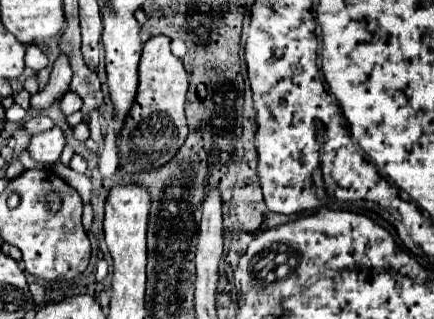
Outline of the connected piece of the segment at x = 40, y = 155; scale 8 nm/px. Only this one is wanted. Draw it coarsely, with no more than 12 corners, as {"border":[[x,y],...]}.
{"border":[[63,131],[31,137],[29,155],[39,163],[55,163],[65,147]]}

